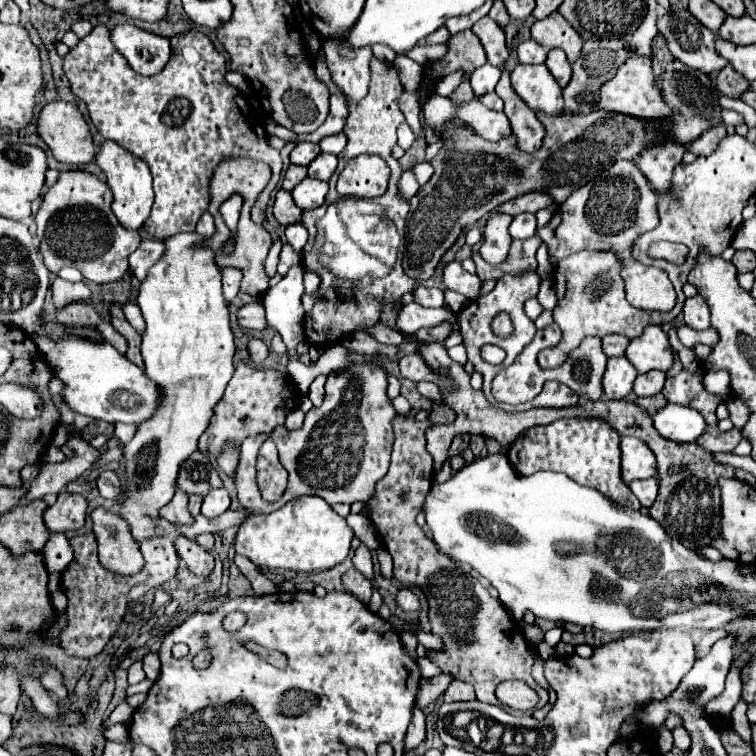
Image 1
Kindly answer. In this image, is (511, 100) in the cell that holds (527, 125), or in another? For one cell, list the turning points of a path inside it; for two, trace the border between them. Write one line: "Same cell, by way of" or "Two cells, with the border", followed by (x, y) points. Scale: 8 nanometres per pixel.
Same cell, by way of (519, 104)

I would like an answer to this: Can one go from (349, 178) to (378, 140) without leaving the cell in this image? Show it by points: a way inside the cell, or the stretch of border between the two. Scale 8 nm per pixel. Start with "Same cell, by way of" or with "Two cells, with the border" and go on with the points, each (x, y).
Two cells, with the border (347, 164), (349, 160), (352, 160), (359, 154), (378, 154), (387, 162), (390, 168)

